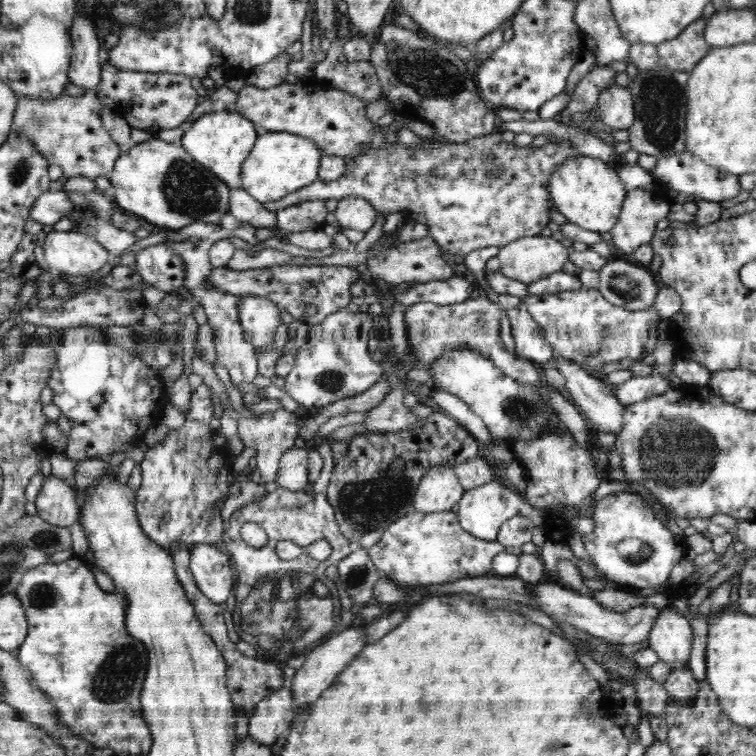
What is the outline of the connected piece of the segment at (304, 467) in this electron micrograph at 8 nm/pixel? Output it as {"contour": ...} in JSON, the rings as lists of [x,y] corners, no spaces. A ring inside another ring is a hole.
{"contour":[[[291,448],[279,462],[279,470],[273,486],[280,486],[291,491],[302,491],[309,483],[308,465],[310,452],[306,448]]]}

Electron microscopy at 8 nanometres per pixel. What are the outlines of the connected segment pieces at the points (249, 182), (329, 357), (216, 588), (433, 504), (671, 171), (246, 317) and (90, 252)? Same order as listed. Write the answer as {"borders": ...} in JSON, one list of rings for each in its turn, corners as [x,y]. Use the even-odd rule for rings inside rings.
{"borders":[[[[268,131],[259,136],[244,159],[240,182],[243,189],[261,203],[283,199],[299,188],[307,187],[319,178],[322,149],[314,140],[290,132]]],[[[340,310],[328,315],[320,324],[312,325],[307,342],[295,352],[296,364],[285,377],[283,389],[304,407],[325,407],[342,399],[350,399],[367,391],[382,377],[382,366],[368,354],[368,340],[374,320],[364,312]]],[[[197,544],[189,553],[189,569],[202,594],[212,602],[226,602],[234,584],[228,555],[213,544]]],[[[436,465],[420,479],[413,498],[413,510],[421,515],[436,515],[456,509],[466,490],[460,484],[455,467]]],[[[688,150],[670,156],[658,157],[656,165],[649,170],[649,173],[658,183],[667,184],[673,196],[680,199],[687,198],[696,201],[702,199],[720,203],[738,196],[742,190],[739,175],[710,166]]],[[[243,296],[239,321],[246,338],[259,350],[272,344],[276,328],[280,326],[280,310],[268,298]]],[[[74,230],[50,232],[42,248],[48,267],[74,279],[92,276],[109,258],[108,250],[100,242]]]]}

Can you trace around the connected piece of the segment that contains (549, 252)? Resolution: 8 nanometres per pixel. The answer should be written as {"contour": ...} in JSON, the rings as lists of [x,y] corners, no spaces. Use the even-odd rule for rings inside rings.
{"contour":[[[538,235],[509,243],[497,257],[504,276],[528,284],[562,271],[569,251],[558,240]]]}

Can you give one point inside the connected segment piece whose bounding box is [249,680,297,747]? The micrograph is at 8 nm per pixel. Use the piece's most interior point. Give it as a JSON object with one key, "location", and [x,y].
{"location":[274,714]}

